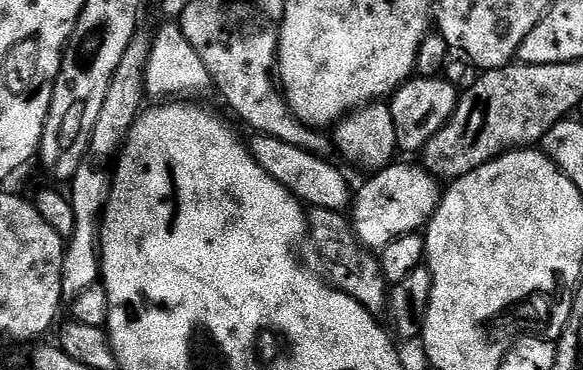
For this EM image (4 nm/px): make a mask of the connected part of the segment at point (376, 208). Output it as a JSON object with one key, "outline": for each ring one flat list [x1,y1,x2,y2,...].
{"outline":[[396,164,388,165,386,168,380,169,378,172,372,173,370,175,371,179,368,180,367,183,364,184,363,187,358,187,357,193,353,198,353,211,355,210,355,218,353,214,353,225,355,227,355,237,359,239,360,243,364,247,367,246,371,250,375,250,374,252,382,251,383,247,388,246,393,238,399,238,403,234,414,234,416,232,422,231,424,227,426,227,427,223,430,222,433,215,435,215,435,210,439,206,439,200,441,197,441,182,440,179,436,178,434,174,431,173,430,170,424,168,422,165,419,166,395,166]]}

